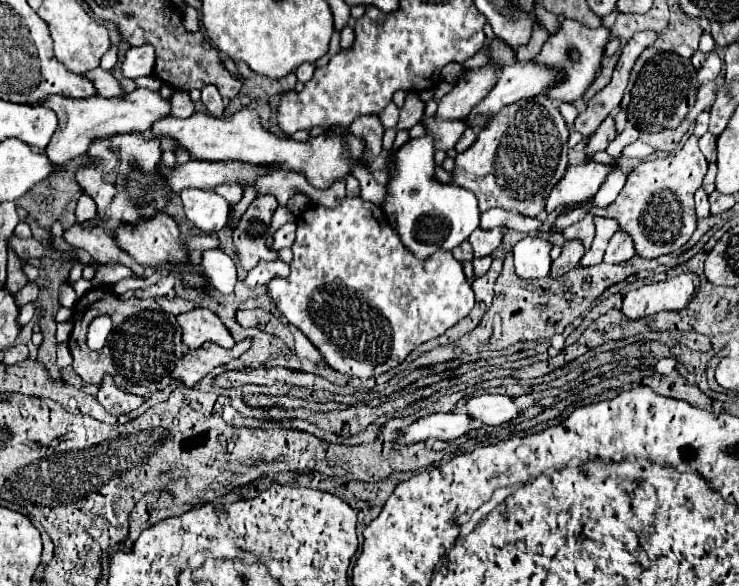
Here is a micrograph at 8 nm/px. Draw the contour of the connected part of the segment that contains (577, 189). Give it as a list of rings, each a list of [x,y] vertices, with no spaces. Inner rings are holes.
[[[580,163],[580,165],[568,165],[566,175],[558,181],[554,191],[546,199],[546,213],[552,213],[556,207],[570,207],[574,203],[586,203],[596,195],[600,185],[606,181],[606,177],[618,169],[618,163],[614,165],[602,165],[602,163]]]

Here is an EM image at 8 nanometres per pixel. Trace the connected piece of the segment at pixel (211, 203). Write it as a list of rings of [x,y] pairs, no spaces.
[[[184,189],[180,193],[184,201],[186,217],[202,231],[202,233],[218,233],[226,221],[230,205],[224,197],[216,191],[202,191],[202,189]]]

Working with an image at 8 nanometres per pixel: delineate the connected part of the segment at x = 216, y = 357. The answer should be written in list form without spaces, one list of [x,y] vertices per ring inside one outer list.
[[[250,339],[238,341],[232,349],[216,347],[216,343],[206,343],[206,347],[198,347],[198,351],[186,351],[186,355],[178,359],[172,377],[180,379],[186,387],[194,387],[212,369],[230,363],[248,349],[250,349]]]

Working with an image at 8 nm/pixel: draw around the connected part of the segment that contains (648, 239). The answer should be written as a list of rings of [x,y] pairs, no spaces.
[[[702,111],[696,119],[694,133],[686,141],[686,145],[672,155],[670,159],[656,159],[640,163],[626,179],[624,189],[618,199],[604,209],[592,209],[586,219],[570,225],[564,231],[564,239],[582,239],[588,249],[594,239],[594,217],[610,217],[616,219],[620,229],[630,233],[636,245],[636,255],[640,257],[660,257],[664,253],[674,253],[680,249],[696,229],[696,211],[694,211],[694,193],[702,185],[702,179],[708,171],[708,161],[698,149],[698,139],[708,131],[710,111]]]

